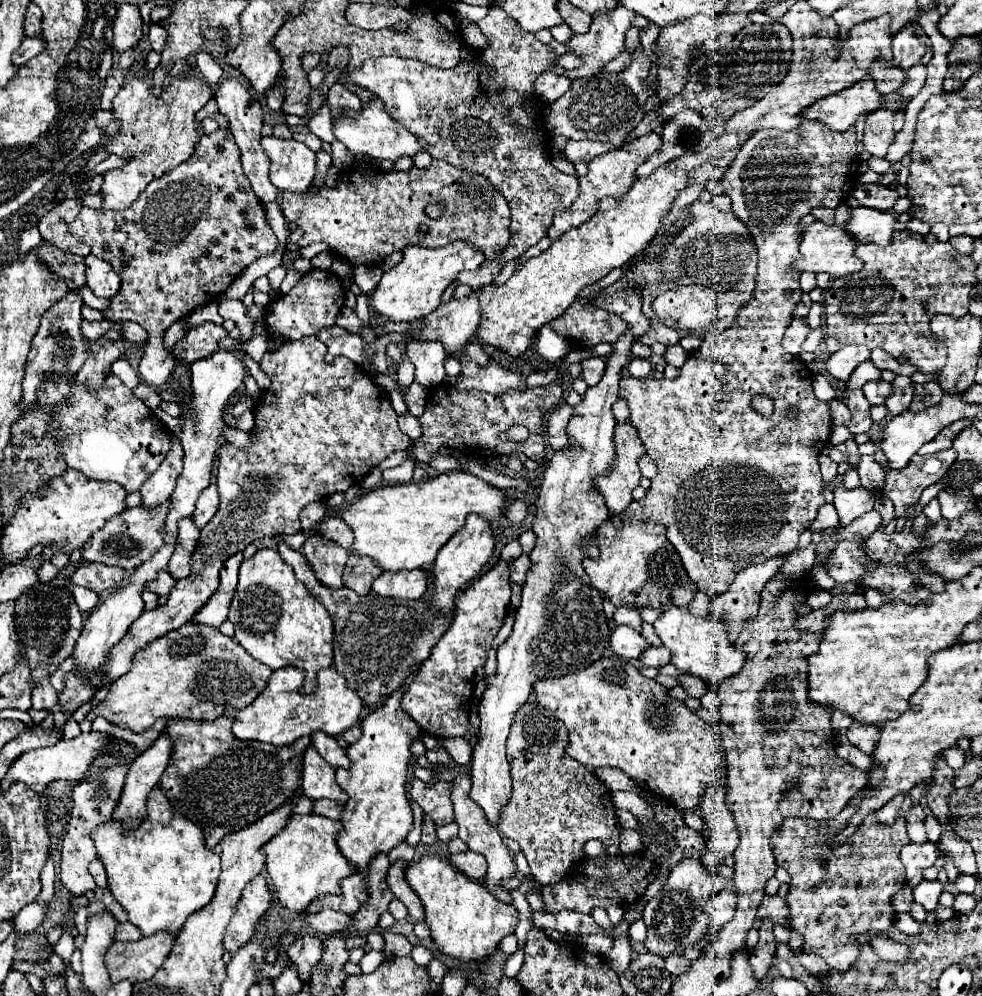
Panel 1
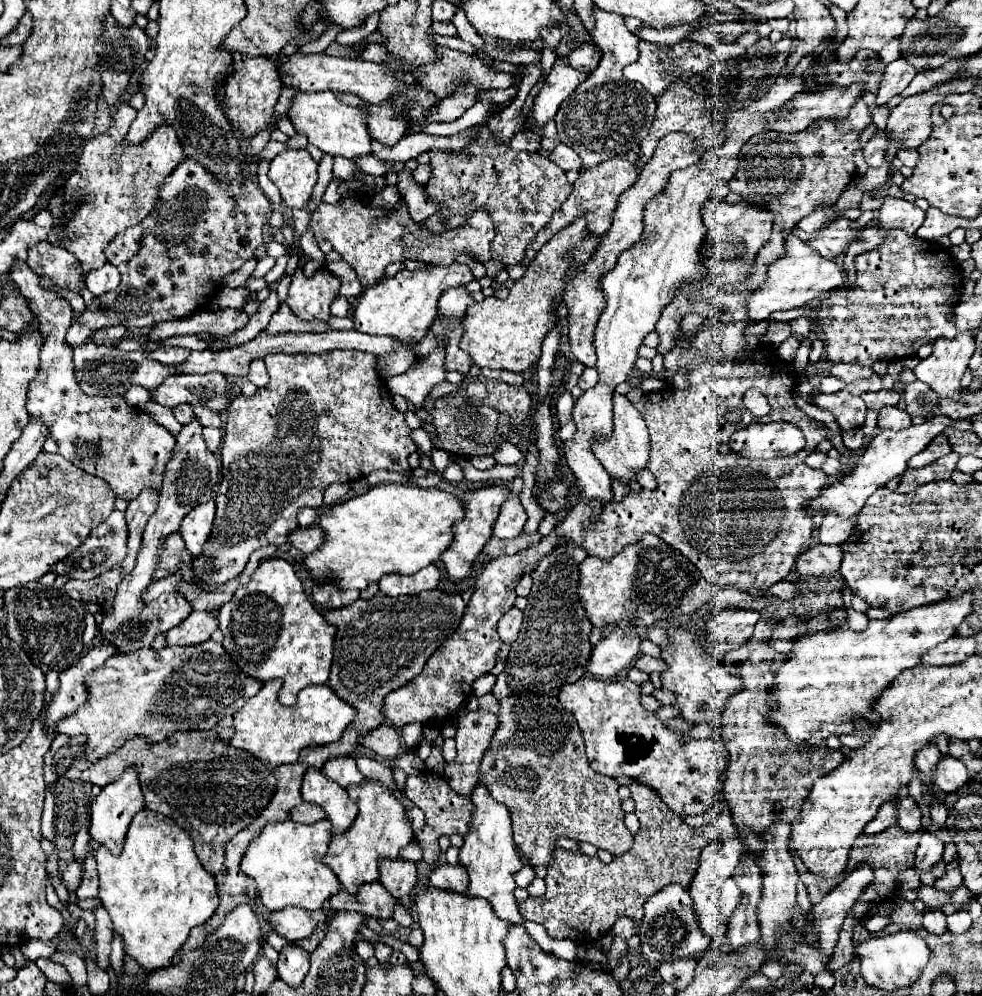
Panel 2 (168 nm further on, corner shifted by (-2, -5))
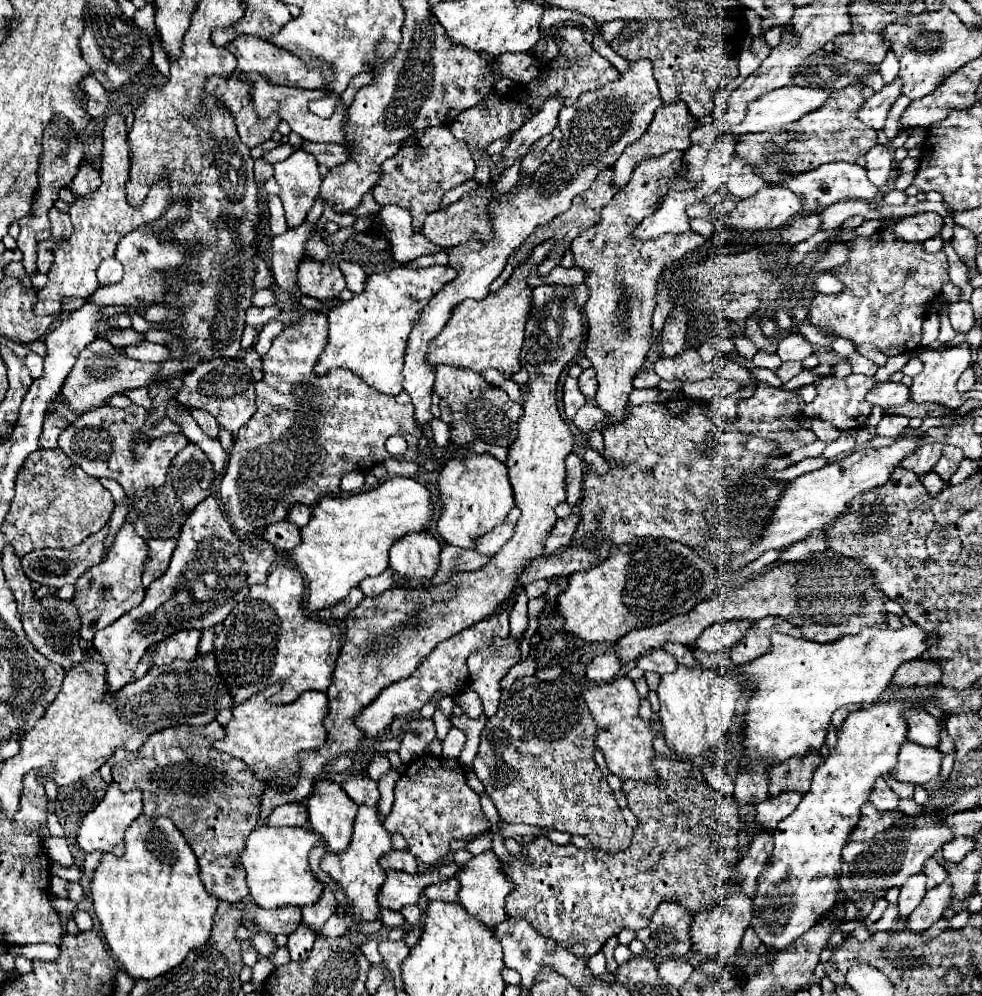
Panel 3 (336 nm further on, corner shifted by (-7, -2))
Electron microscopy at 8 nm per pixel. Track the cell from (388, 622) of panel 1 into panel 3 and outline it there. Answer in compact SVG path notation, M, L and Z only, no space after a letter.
M540 285L532 289L532 313L528 313L528 321L526 321L526 339L520 351L520 365L528 371L528 395L524 401L524 415L520 419L520 427L518 427L518 439L512 443L508 459L506 459L506 467L510 471L510 485L514 491L514 501L516 507L522 511L520 521L516 523L514 535L508 539L508 543L500 549L500 553L496 553L492 557L492 561L488 561L488 565L470 571L470 573L458 573L452 577L452 581L444 583L444 585L436 585L436 587L420 587L420 589L400 589L400 587L392 587L386 593L382 593L380 597L366 597L354 611L350 611L346 623L346 643L342 645L340 657L336 661L336 669L334 669L334 679L330 689L326 691L328 695L328 741L316 749L316 751L302 751L300 753L300 777L298 783L294 785L292 791L282 793L282 791L274 791L270 787L266 787L264 797L262 797L262 813L260 813L260 825L266 823L266 817L270 815L270 811L278 805L284 803L296 803L302 797L306 797L312 791L314 779L318 775L324 773L324 765L334 759L340 757L342 753L352 753L358 749L358 745L364 741L360 735L360 729L354 725L354 715L366 707L368 703L372 703L380 691L408 675L412 675L416 671L416 667L420 665L420 661L444 639L460 633L462 629L482 621L484 617L492 615L492 611L504 601L508 599L508 595L512 593L518 575L524 571L524 567L534 561L536 557L544 555L544 541L548 537L548 533L552 531L554 523L556 523L556 513L554 507L556 503L566 499L566 489L564 489L564 477L566 477L566 469L564 469L564 459L566 455L572 451L572 433L568 429L568 425L564 423L564 419L558 413L556 407L556 383L558 377L562 373L562 369L576 357L580 345L582 345L582 337L584 337L584 323L582 323L582 311L576 307L574 301L574 287L564 287L564 285Z

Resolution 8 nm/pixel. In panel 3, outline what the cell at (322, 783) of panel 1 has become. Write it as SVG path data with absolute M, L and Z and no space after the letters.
M318 781L314 785L314 793L308 799L306 807L308 807L308 815L310 815L308 821L312 823L314 831L318 831L324 837L326 849L332 851L332 853L344 853L348 849L348 845L350 845L352 825L354 825L358 805L334 781Z

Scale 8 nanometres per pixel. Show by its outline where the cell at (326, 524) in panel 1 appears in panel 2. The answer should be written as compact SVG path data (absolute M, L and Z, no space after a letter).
M313 524L309 528L297 528L295 532L291 532L289 542L305 554L313 552L313 548L319 548L319 544L323 542L323 528L319 528L319 524Z

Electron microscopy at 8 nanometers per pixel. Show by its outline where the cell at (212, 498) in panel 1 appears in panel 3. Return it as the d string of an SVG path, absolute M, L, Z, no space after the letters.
M214 497L196 505L176 543L164 577L148 587L144 601L112 625L100 629L92 641L108 673L108 695L132 681L132 671L150 645L182 629L204 631L222 623L228 613L248 597L252 585L266 581L276 559L276 551L270 543L258 541L258 545L240 545L240 539L232 533L230 521L222 515Z

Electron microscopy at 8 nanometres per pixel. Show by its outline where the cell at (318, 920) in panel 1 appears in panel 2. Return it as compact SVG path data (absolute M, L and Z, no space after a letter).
M289 906L289 908L283 908L279 912L273 912L269 922L271 922L271 928L275 932L279 932L289 942L295 942L295 940L311 936L311 932L319 924L327 924L329 916L331 916L329 910L311 912L311 910Z

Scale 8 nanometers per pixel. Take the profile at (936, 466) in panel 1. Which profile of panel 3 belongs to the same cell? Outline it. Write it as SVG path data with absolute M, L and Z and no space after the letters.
M944 445L942 457L940 457L940 461L936 463L934 471L936 471L944 481L948 481L948 479L952 477L952 473L958 469L958 465L960 465L962 459L964 459L964 455L962 455L962 451L960 451L958 447L954 447L954 445Z

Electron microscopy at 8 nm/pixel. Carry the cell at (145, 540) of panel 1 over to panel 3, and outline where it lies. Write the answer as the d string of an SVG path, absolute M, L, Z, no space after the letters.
M104 527L98 533L90 535L86 541L82 541L80 545L74 545L72 549L38 549L38 551L32 551L32 553L28 553L28 555L22 557L20 565L22 565L24 573L26 573L26 577L30 581L40 583L40 585L46 585L46 587L62 587L66 583L74 585L76 579L84 571L88 571L90 567L98 565L104 559L102 551L104 551L104 539L106 539L106 535L108 535L108 527Z

